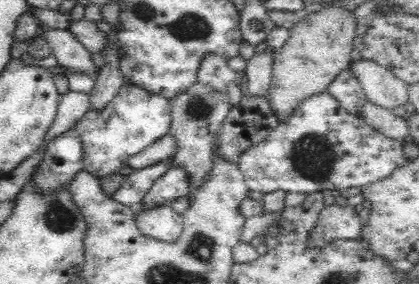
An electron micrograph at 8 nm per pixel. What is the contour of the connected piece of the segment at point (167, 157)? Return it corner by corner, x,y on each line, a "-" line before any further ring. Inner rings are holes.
167,131
164,137
147,147
141,153
129,159
128,165
135,170
161,164
162,161
172,161
178,149
178,140
173,131

